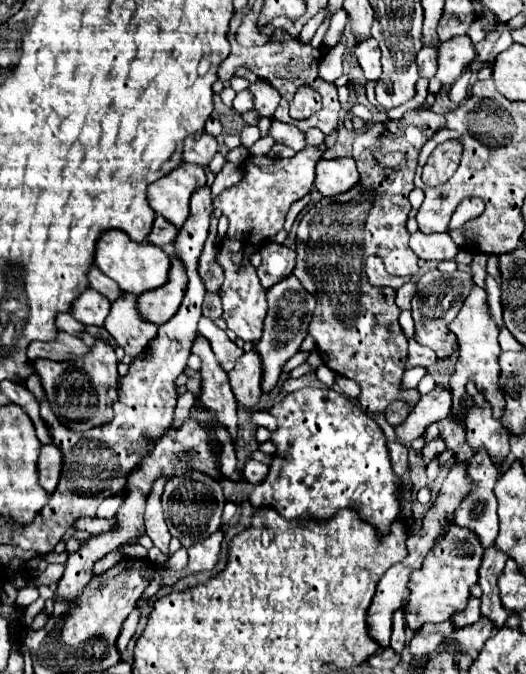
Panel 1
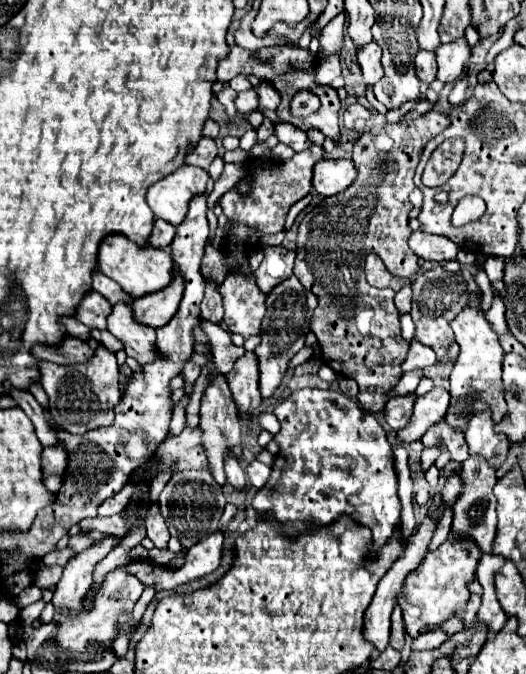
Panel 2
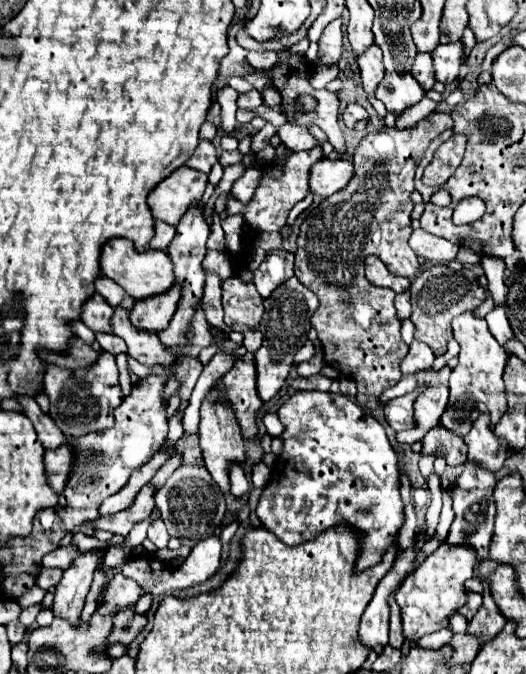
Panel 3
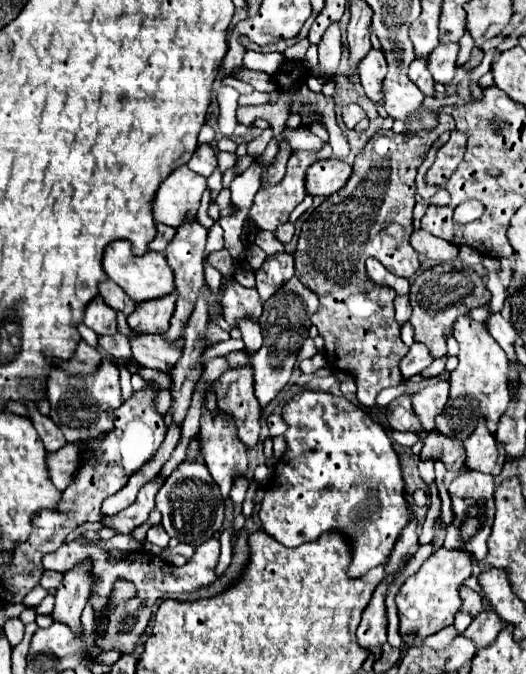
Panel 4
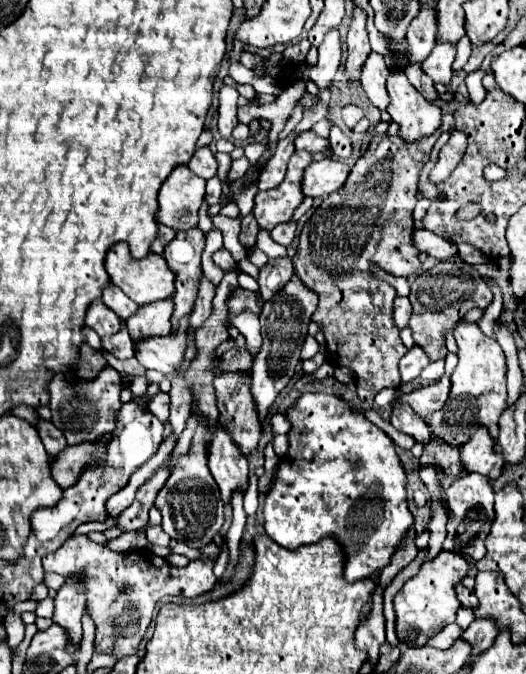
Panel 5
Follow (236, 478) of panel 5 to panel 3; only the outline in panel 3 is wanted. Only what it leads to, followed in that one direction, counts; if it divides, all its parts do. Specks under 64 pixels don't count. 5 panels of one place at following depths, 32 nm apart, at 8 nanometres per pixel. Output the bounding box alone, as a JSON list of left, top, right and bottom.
[198,386,246,494]

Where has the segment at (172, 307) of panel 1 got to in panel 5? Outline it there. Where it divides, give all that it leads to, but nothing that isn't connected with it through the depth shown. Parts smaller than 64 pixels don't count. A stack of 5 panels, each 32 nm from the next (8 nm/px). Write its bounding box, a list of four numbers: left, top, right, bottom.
[126,298,172,342]

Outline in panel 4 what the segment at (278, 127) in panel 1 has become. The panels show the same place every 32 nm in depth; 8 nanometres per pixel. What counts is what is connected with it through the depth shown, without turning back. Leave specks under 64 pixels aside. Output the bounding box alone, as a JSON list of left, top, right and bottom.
[284,130,326,150]

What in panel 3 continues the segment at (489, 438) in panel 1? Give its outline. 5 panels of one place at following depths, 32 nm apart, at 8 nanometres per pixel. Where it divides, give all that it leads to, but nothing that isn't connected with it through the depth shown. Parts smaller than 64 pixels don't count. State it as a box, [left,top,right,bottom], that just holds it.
[464,414,508,474]

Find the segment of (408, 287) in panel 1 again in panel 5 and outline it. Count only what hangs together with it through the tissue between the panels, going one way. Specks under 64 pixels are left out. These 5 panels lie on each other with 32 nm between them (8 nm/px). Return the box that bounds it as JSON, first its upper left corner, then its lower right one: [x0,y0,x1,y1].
[394,296,412,330]

